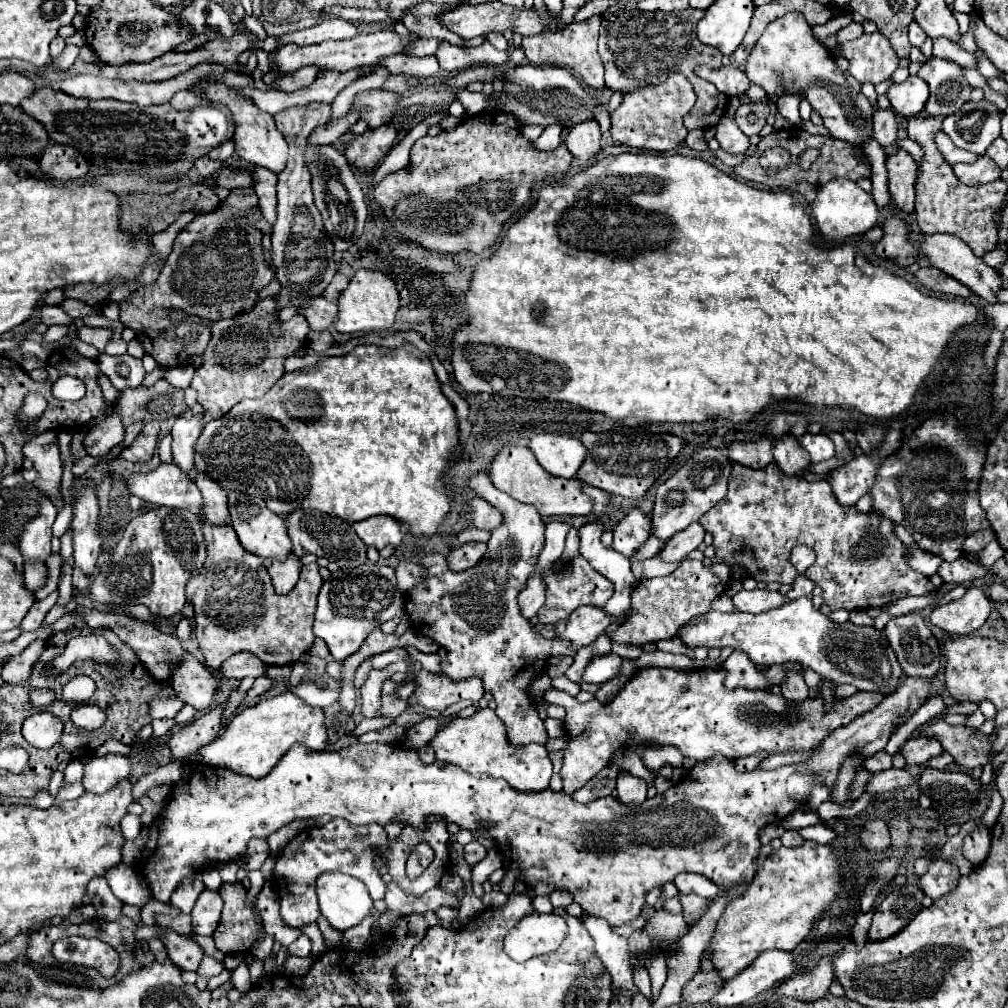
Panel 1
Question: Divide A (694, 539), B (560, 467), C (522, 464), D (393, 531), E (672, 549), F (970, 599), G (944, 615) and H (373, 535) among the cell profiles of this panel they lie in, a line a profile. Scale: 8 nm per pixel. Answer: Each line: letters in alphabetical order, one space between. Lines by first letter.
A E
B
C
D H
F G

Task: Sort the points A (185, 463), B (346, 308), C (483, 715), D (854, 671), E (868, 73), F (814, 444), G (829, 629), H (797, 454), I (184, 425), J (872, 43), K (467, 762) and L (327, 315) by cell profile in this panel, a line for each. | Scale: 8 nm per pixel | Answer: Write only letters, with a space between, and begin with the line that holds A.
A I
B
C K
D G
E J
F
H
L

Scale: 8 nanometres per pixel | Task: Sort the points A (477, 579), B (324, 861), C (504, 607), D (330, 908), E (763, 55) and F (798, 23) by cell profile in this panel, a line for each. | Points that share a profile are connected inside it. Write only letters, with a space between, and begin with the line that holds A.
A C
B
D
E F

